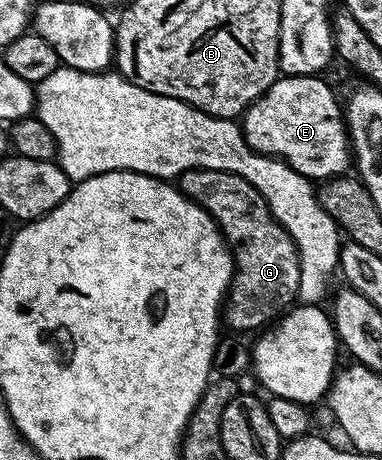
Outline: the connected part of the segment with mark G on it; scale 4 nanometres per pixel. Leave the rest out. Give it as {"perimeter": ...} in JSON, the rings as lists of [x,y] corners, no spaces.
{"perimeter":[[[187,169],[178,178],[180,192],[204,208],[213,219],[229,246],[234,247],[234,272],[228,296],[222,306],[222,321],[229,330],[248,335],[251,329],[263,330],[271,326],[297,300],[300,291],[300,256],[294,247],[294,239],[274,219],[266,199],[242,175],[234,175],[217,169]]]}

